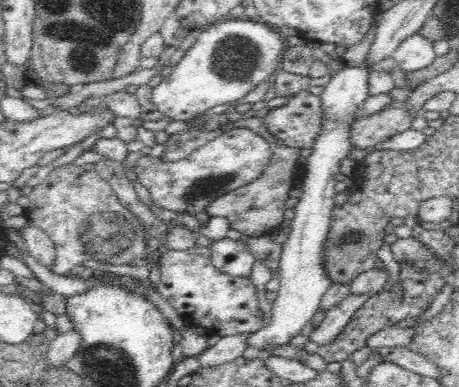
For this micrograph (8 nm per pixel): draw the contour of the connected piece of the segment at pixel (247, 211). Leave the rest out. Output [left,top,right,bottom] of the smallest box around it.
[205,118,302,237]

